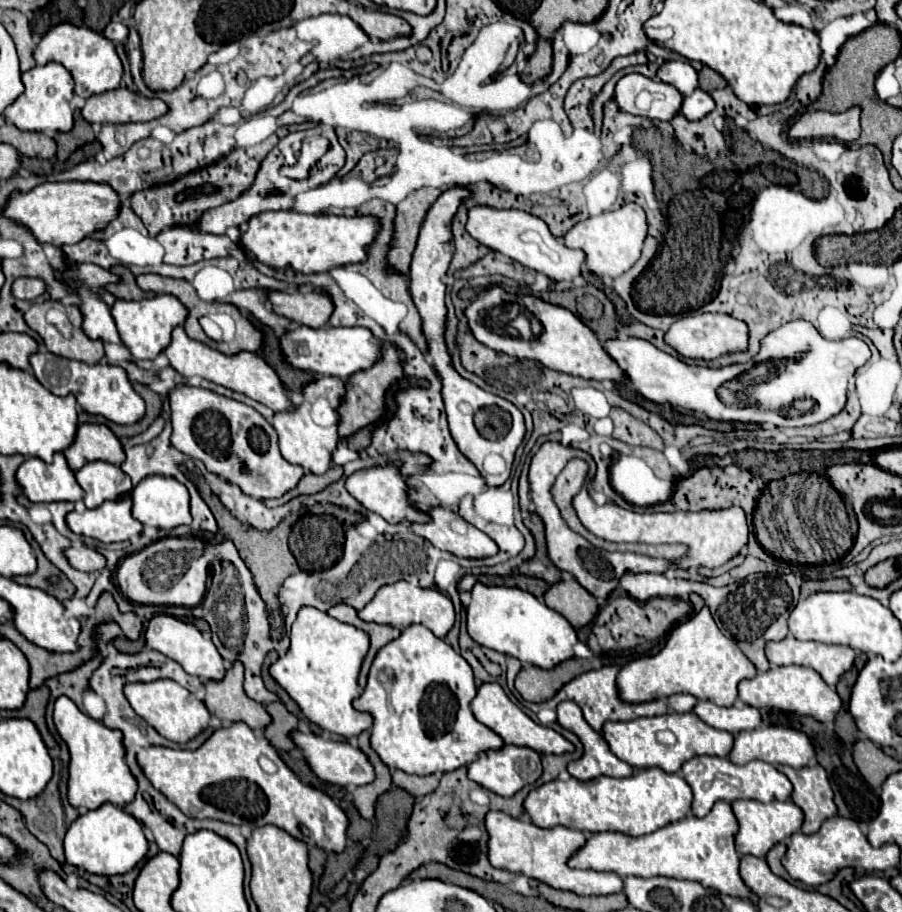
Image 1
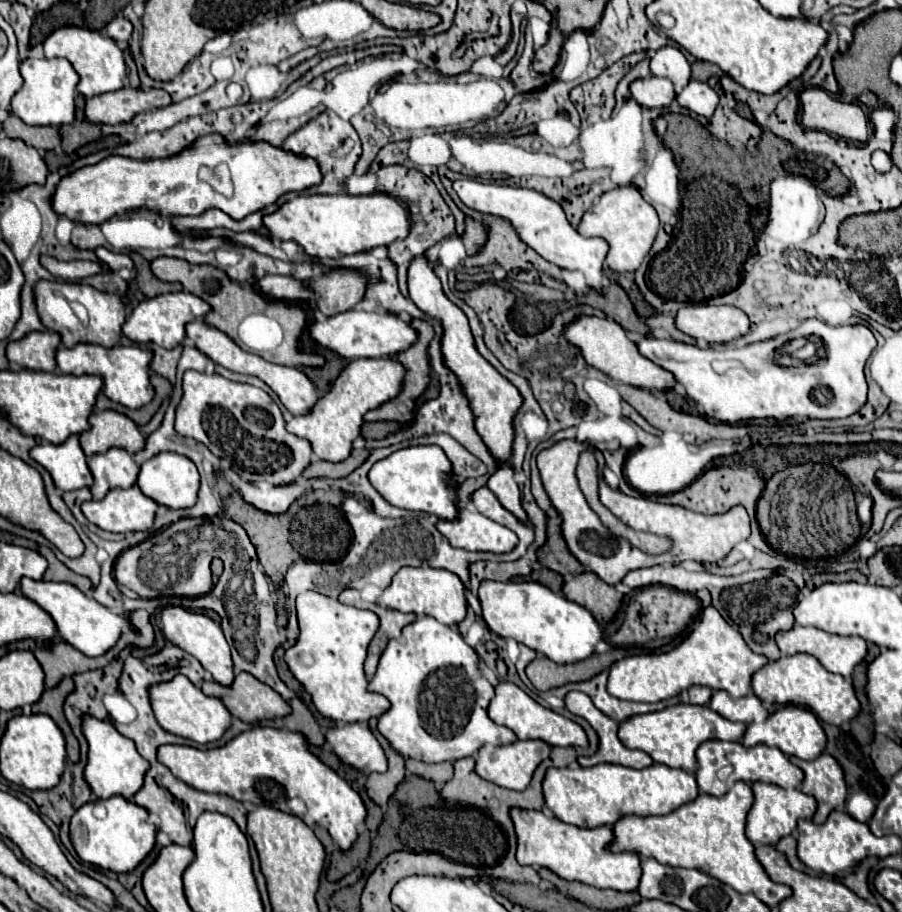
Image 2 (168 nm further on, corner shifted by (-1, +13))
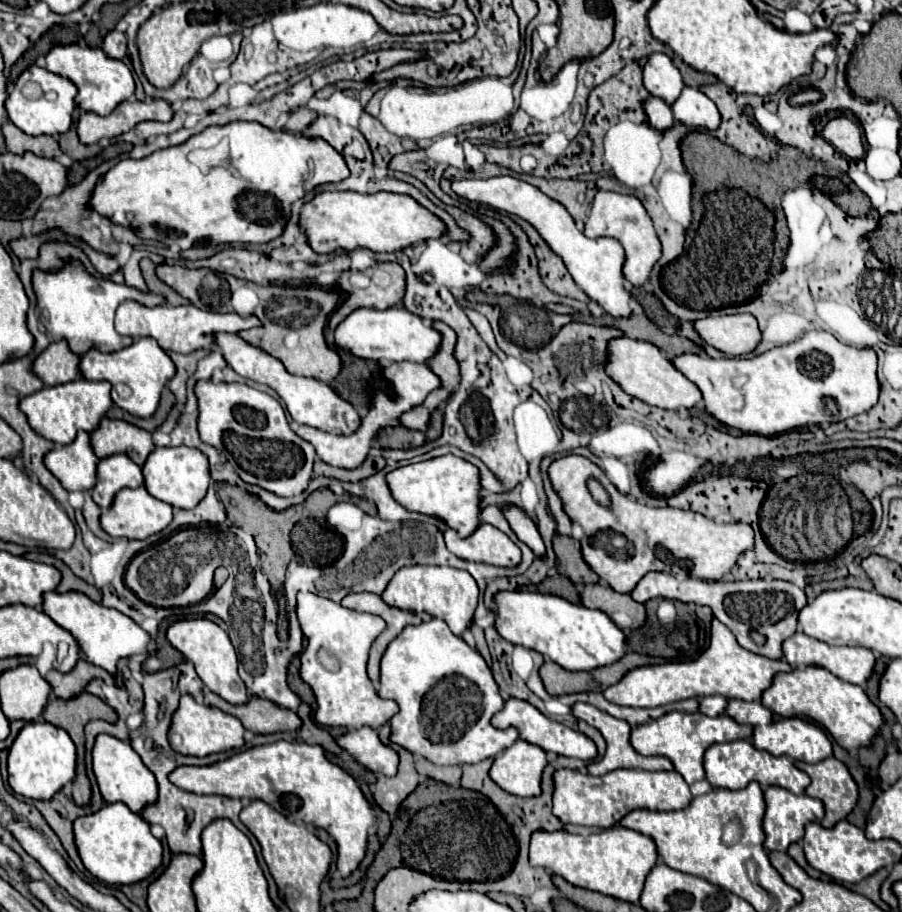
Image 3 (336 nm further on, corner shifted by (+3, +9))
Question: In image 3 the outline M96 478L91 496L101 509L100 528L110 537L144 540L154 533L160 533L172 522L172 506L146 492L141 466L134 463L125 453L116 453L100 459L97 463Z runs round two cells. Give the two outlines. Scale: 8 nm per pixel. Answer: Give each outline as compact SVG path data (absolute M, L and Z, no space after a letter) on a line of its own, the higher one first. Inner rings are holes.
M116 453L100 459L97 463L96 478L91 496L103 511L111 507L118 491L141 487L144 483L141 466L125 453Z
M144 486L121 489L116 493L112 505L106 511L101 510L99 517L100 528L110 537L125 540L144 540L154 533L160 533L173 519L173 508L171 505L151 497Z

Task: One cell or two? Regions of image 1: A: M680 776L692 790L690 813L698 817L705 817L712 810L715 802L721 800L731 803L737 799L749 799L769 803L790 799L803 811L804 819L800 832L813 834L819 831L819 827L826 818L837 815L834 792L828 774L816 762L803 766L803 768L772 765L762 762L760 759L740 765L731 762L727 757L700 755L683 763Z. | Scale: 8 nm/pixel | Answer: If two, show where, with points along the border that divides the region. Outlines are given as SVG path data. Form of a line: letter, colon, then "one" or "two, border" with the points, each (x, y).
A: two, border (776, 765), (792, 785), (790, 798)

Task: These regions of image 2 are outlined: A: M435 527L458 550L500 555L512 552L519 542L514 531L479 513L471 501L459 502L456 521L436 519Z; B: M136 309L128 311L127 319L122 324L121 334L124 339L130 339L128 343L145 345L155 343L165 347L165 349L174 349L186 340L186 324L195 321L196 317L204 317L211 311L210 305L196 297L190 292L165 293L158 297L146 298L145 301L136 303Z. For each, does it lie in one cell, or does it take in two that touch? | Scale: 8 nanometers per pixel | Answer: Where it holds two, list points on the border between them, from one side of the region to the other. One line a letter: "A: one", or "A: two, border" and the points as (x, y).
A: one
B: one

